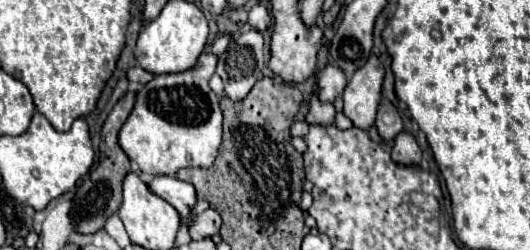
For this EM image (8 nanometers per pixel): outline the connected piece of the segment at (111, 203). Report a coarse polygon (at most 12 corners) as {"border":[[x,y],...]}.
{"border":[[126,92],[102,126],[98,166],[82,180],[74,226],[82,234],[104,228],[122,202],[130,158],[118,132],[136,92]]}

